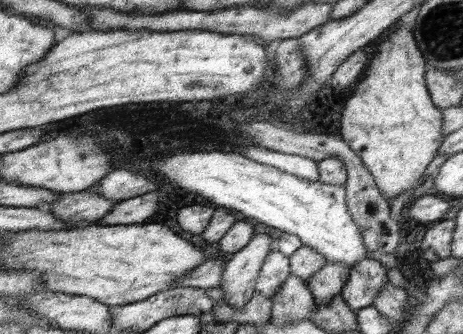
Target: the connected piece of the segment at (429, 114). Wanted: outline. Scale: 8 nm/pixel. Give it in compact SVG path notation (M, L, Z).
M398 28L383 42L383 46L379 46L379 54L372 59L361 80L355 84L355 94L347 100L343 110L342 139L361 158L388 202L405 190L413 190L417 184L422 183L419 180L423 178L427 166L433 162L437 150L446 140L445 115L435 106L426 85L425 74L428 67L417 41L413 40L411 30Z

